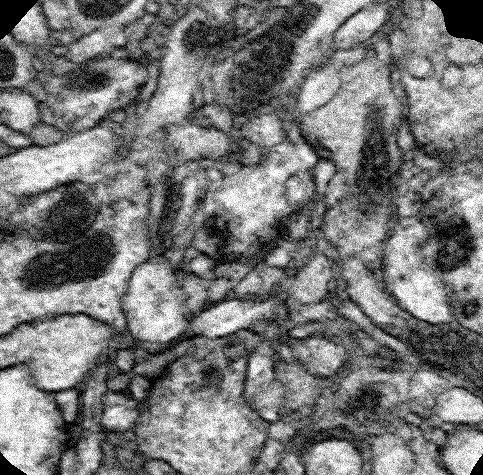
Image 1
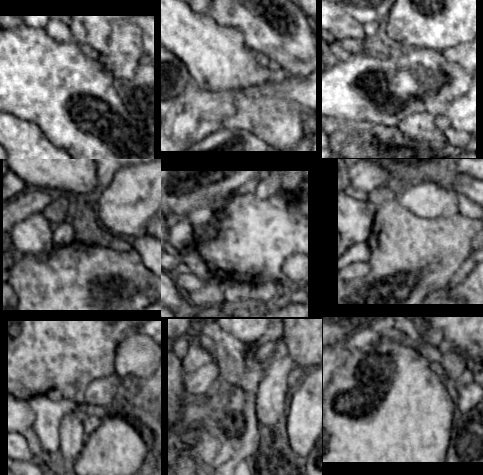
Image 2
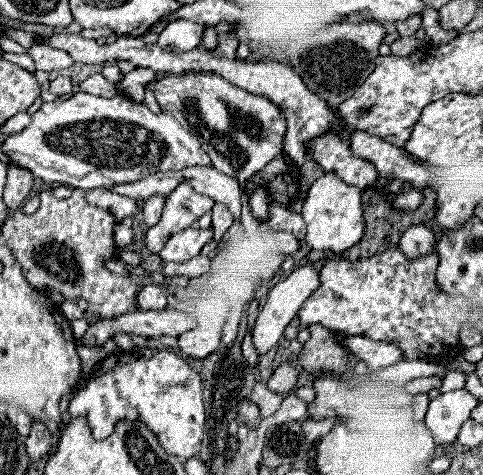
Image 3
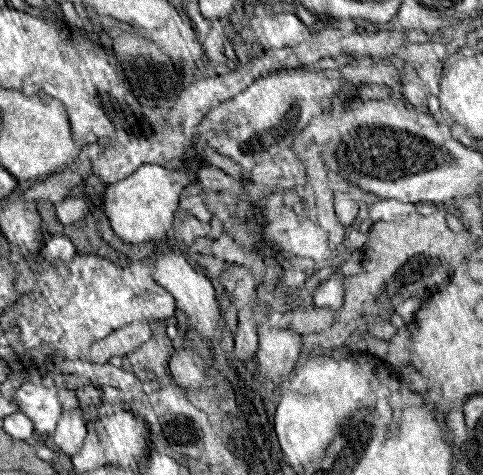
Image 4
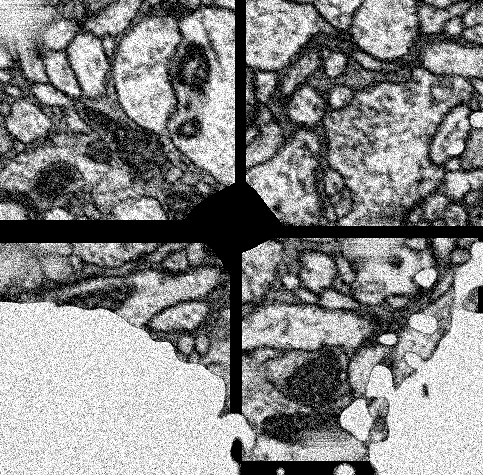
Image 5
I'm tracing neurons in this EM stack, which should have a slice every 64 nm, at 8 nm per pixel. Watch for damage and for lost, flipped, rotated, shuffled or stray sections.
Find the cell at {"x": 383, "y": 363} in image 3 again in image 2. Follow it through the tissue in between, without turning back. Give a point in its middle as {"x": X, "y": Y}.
{"x": 172, "y": 323}

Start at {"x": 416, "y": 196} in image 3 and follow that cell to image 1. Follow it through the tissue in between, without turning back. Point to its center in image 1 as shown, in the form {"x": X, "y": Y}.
{"x": 125, "y": 361}

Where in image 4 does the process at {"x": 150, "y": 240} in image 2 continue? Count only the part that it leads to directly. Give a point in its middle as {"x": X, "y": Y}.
{"x": 194, "y": 296}

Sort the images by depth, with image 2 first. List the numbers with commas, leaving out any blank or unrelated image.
2, 1, 5, 4, 3

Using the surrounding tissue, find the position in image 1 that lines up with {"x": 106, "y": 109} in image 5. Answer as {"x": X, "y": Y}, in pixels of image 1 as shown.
{"x": 391, "y": 318}

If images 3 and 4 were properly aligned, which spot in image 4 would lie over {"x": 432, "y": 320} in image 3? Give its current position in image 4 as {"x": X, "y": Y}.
{"x": 48, "y": 323}

